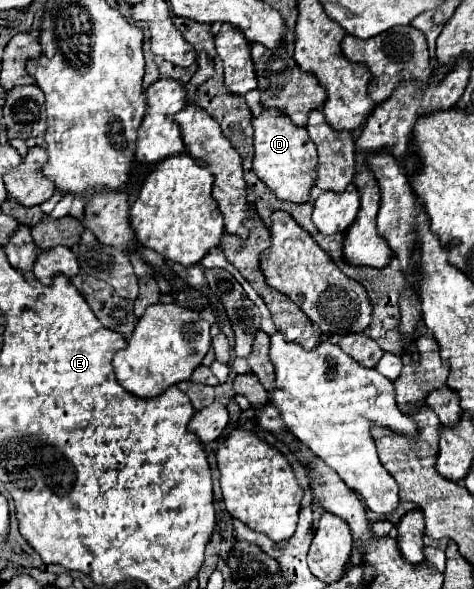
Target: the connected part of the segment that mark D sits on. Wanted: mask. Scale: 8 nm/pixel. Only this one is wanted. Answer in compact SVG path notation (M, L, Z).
M264 109L252 119L254 125L254 173L282 201L308 203L310 189L316 185L316 147L304 127L294 127L288 115L276 109Z

